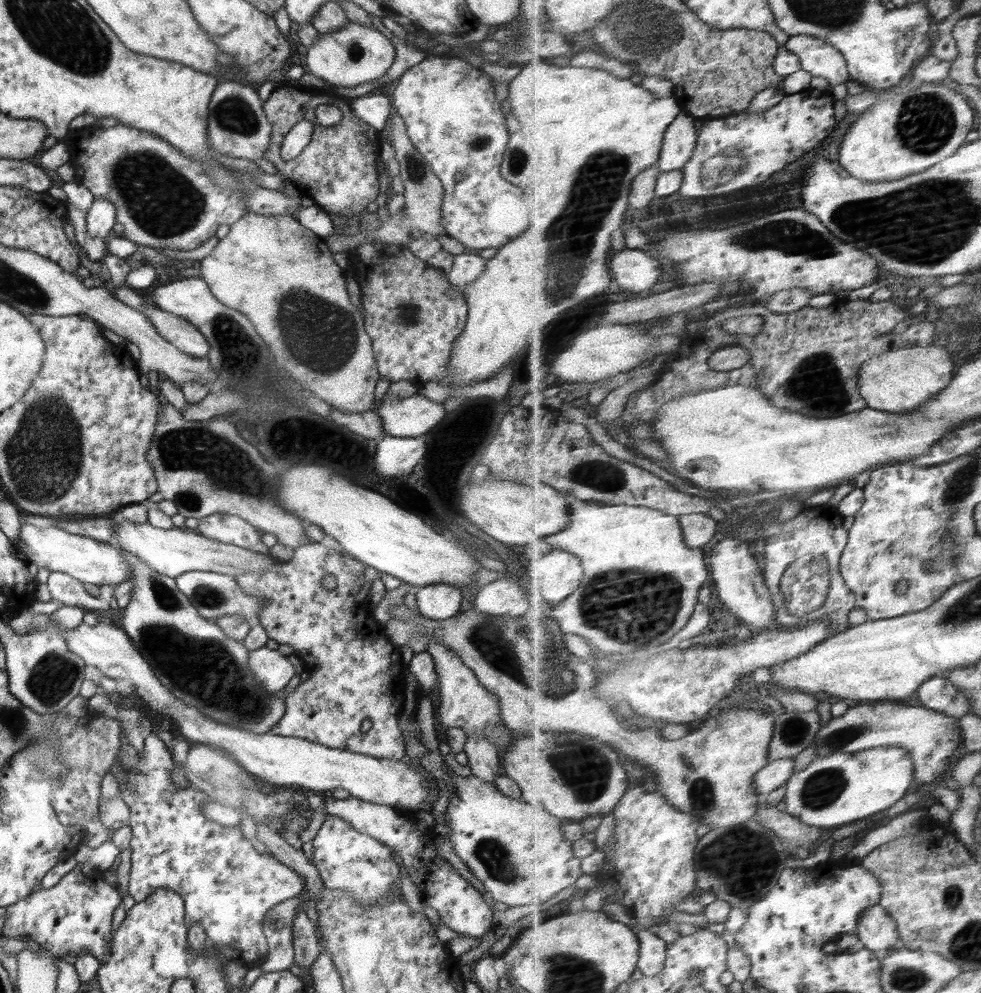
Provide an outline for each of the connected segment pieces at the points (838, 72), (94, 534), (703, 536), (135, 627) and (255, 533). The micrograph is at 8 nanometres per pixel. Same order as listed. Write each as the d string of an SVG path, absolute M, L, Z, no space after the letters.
M792 35L786 45L801 56L803 68L815 76L827 78L832 85L846 84L852 80L843 51L827 40L812 35Z
M80 518L80 520L54 520L54 526L70 534L90 537L100 543L113 543L115 522L106 518Z
M708 513L685 514L680 517L687 545L691 548L703 548L718 532L718 521Z
M120 548L130 567L127 580L132 583L132 598L124 608L120 627L131 638L134 648L150 664L154 674L170 692L187 705L197 708L213 721L232 728L264 734L274 726L286 712L286 705L279 692L268 692L254 678L249 667L249 651L242 641L228 638L214 621L200 616L192 603L184 596L175 579L151 569L141 558Z
M210 514L199 520L195 532L206 538L241 546L255 553L269 554L269 548L262 542L260 531L232 514Z

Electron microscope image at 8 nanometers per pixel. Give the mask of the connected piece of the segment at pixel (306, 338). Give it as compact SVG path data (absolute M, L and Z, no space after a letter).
M252 212L246 213L242 218L229 225L230 231L224 238L218 241L213 251L200 262L201 277L206 281L211 293L228 308L240 311L245 314L254 325L256 332L263 338L268 345L272 357L276 362L276 367L284 369L292 380L302 384L302 388L310 390L316 398L320 398L324 403L330 404L332 408L338 408L340 412L356 413L366 412L373 409L375 402L375 387L380 374L376 368L376 360L372 348L372 341L364 328L364 317L362 313L350 302L348 290L346 289L346 275L344 270L334 261L333 252L328 249L325 239L316 237L311 230L302 226L294 216L262 216Z

